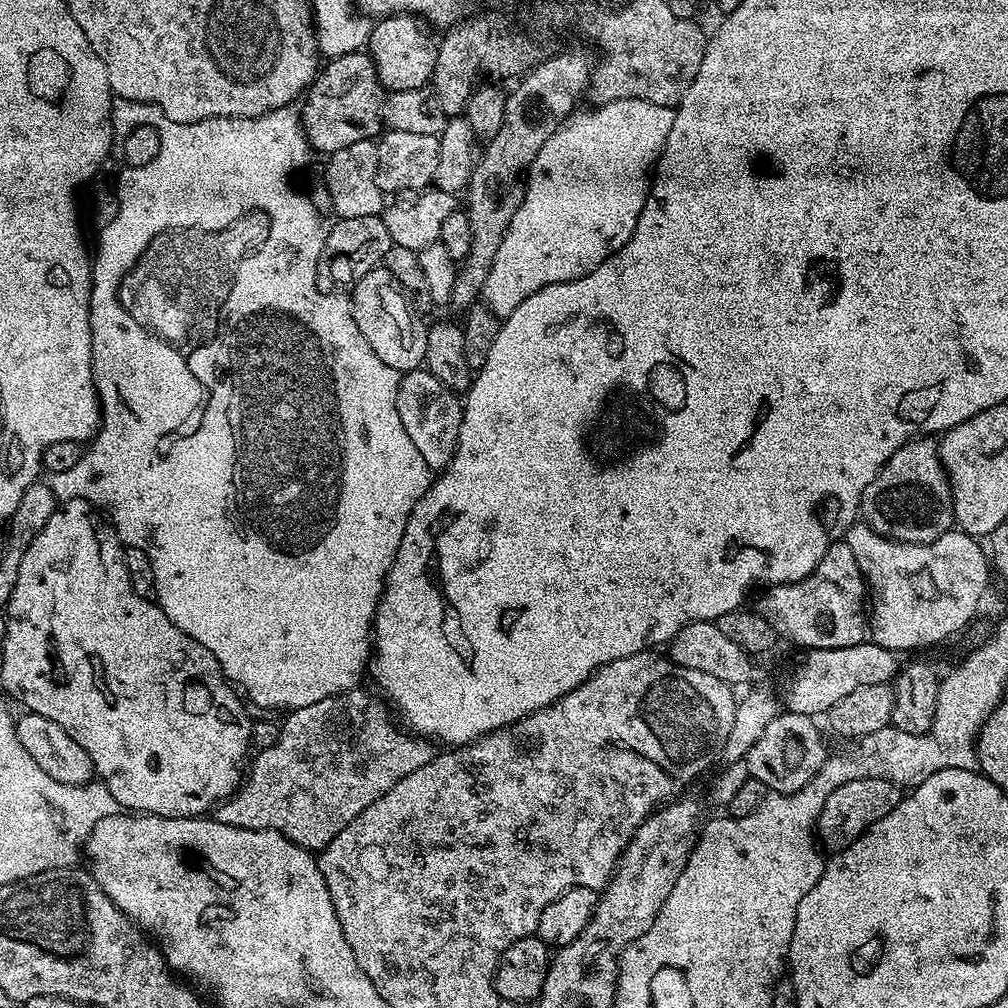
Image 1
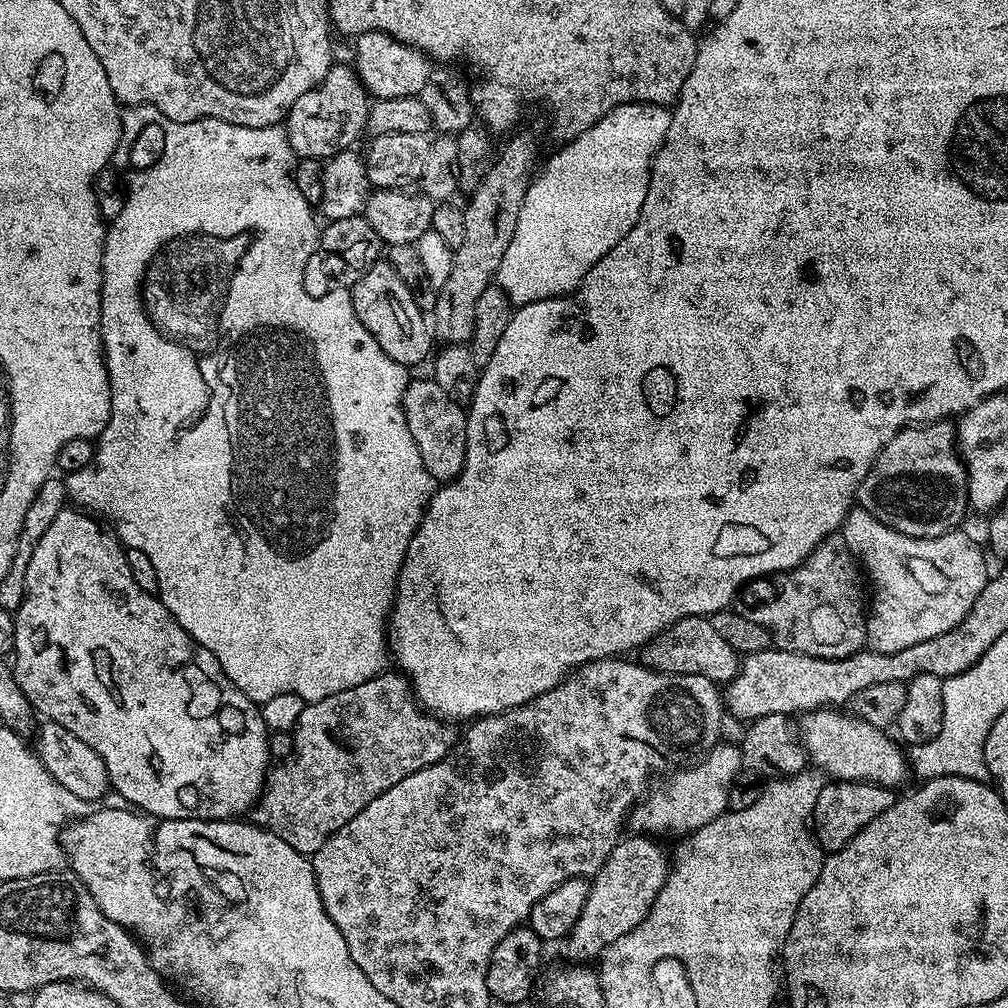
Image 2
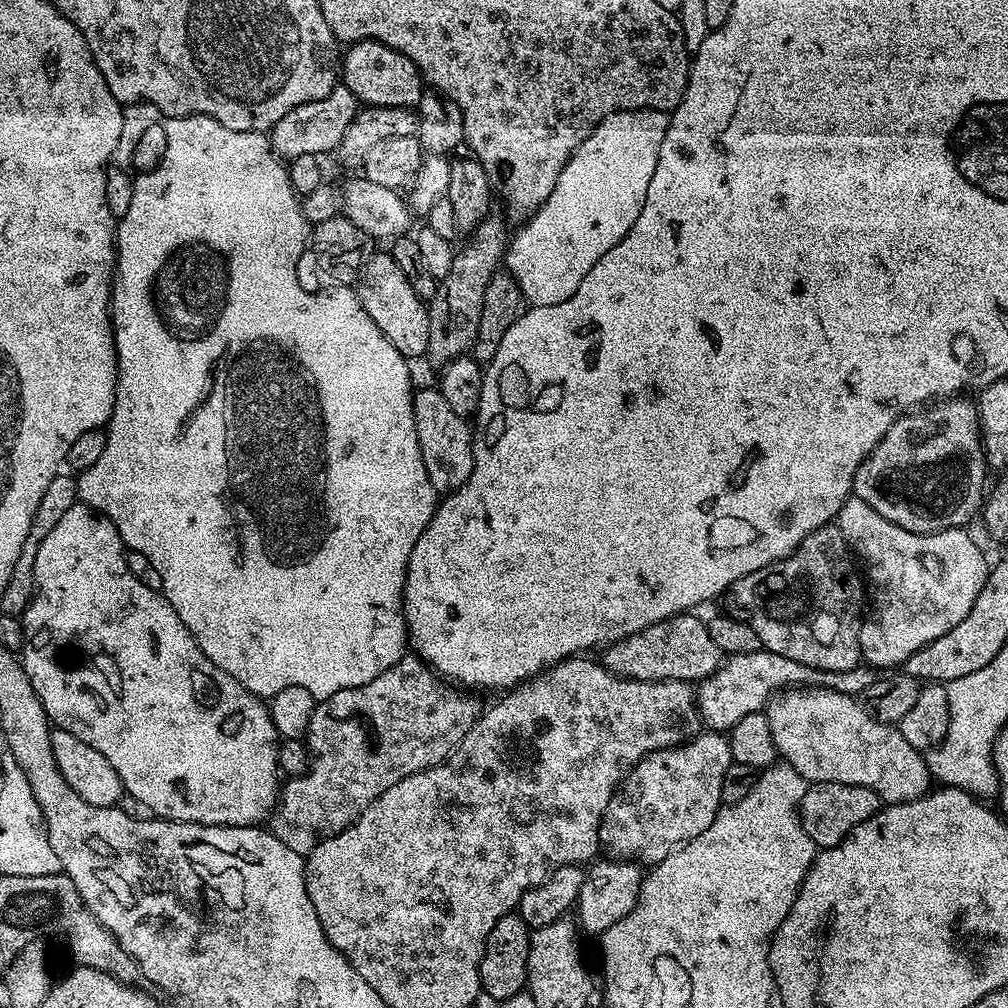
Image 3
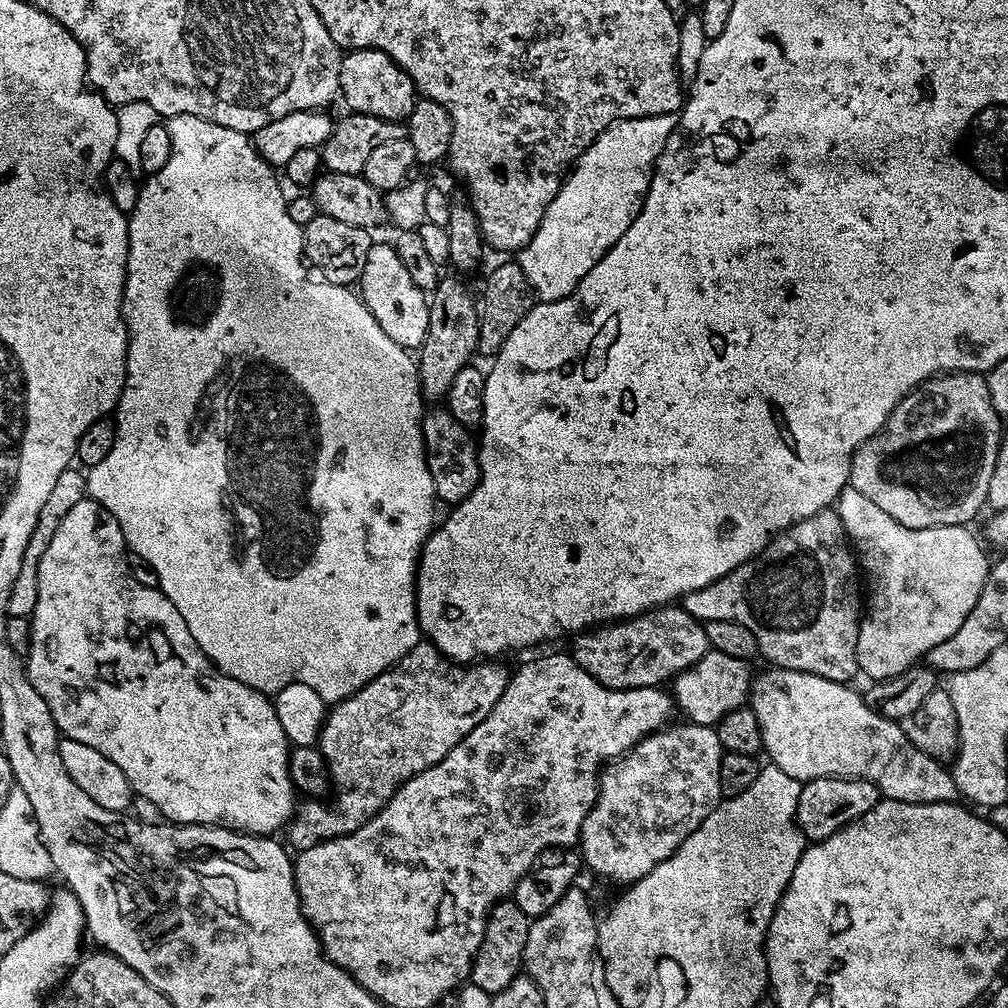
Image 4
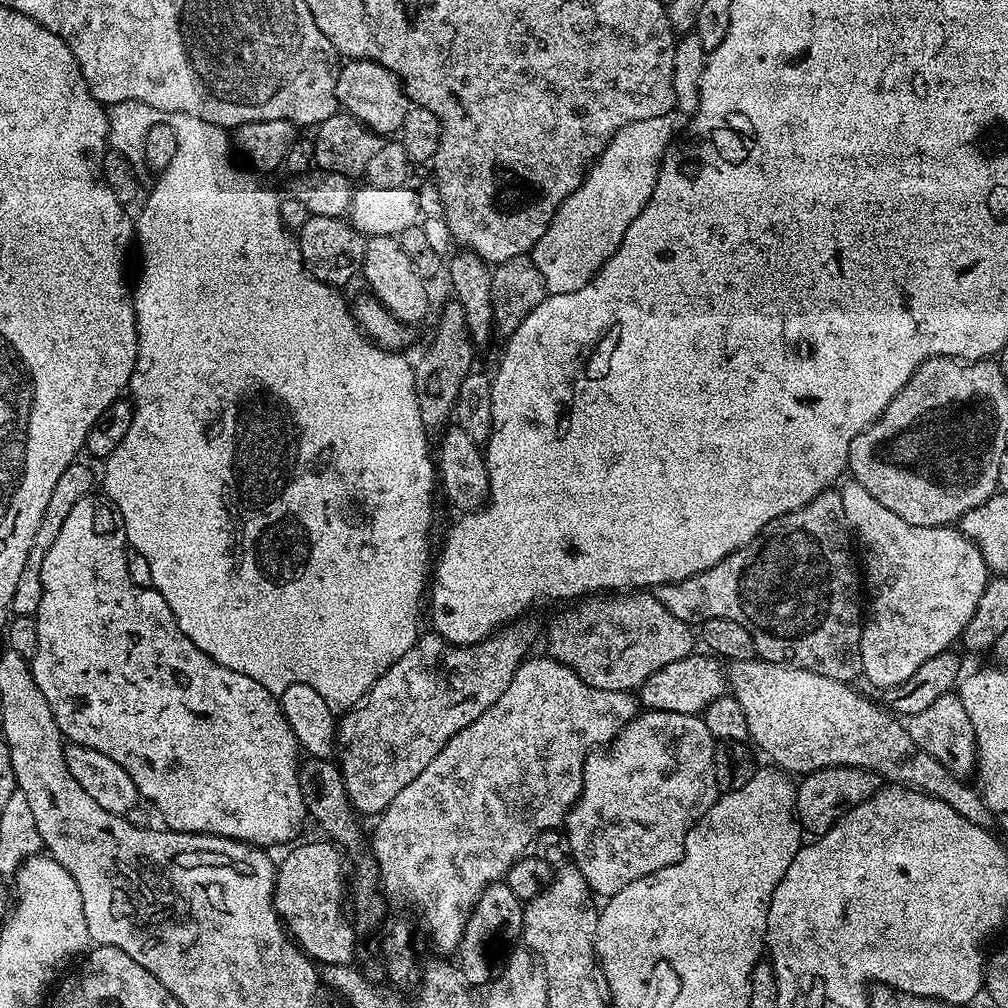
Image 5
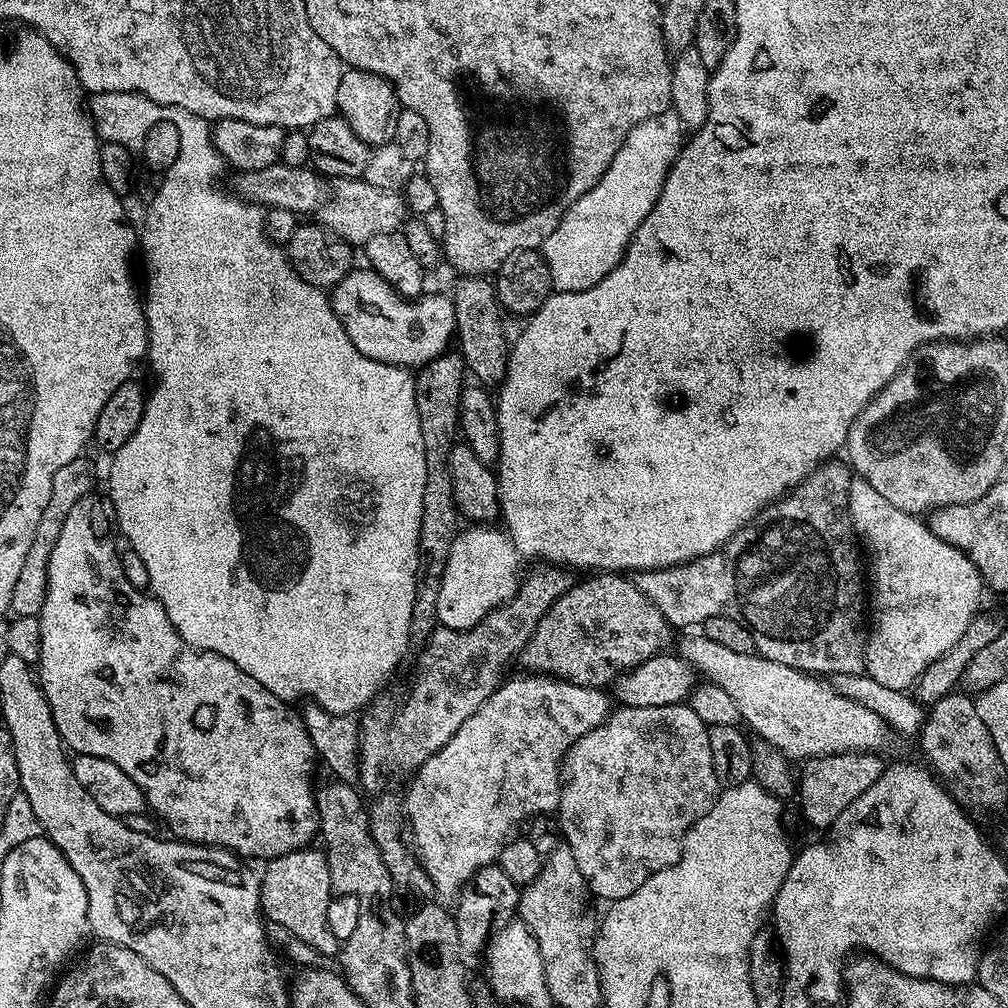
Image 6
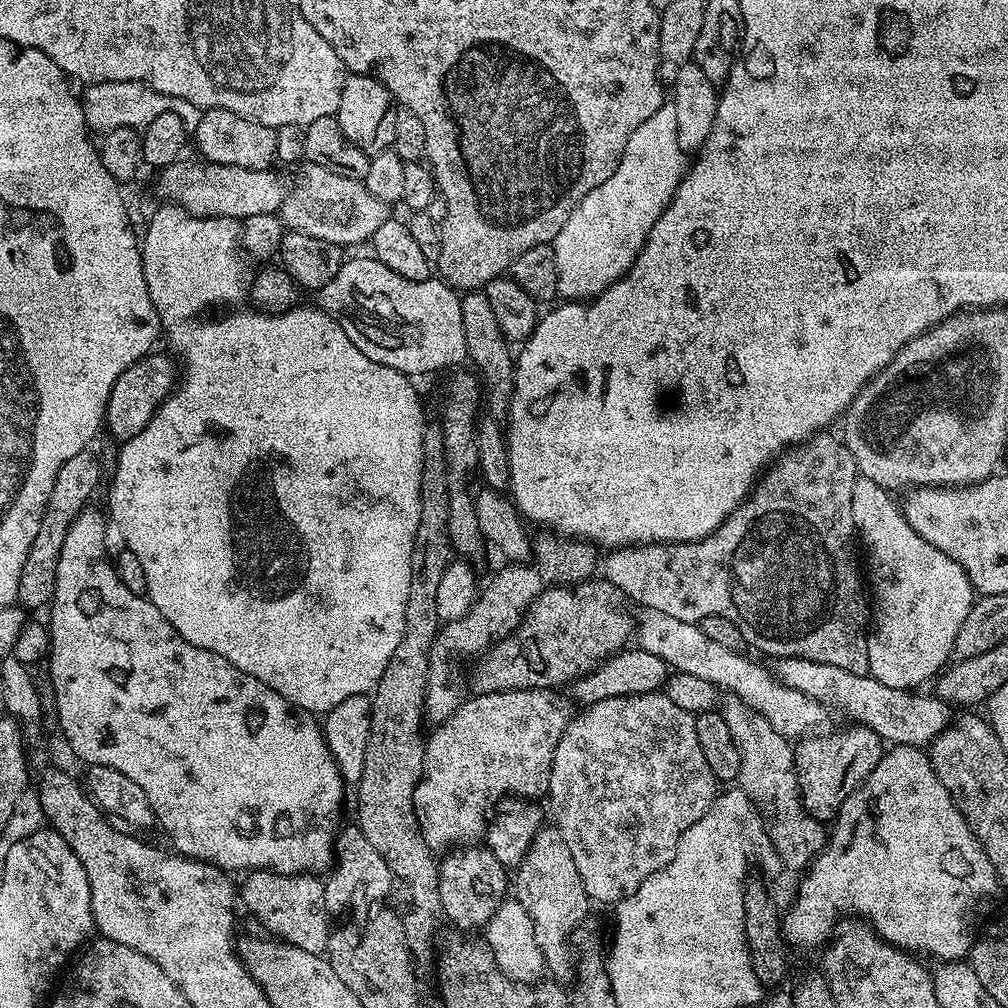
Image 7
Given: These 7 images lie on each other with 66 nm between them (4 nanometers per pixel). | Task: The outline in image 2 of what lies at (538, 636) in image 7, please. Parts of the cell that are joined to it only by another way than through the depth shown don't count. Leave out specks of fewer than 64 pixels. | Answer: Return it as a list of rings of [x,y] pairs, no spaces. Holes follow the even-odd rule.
[[[687,616],[674,622],[643,645],[638,656],[647,668],[655,672],[698,674],[710,678],[717,686],[727,684],[736,676],[742,659],[741,653],[736,652],[722,634],[715,632],[711,619],[702,616]]]

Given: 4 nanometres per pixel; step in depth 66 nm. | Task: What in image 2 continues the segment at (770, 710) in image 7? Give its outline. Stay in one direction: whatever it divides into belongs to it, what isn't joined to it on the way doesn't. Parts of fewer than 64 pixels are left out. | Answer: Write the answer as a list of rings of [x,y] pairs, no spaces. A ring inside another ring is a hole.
[[[835,707],[815,708],[812,712],[803,713],[799,720],[798,735],[804,745],[805,757],[825,777],[833,781],[865,780],[868,784],[881,784],[883,788],[896,790],[910,776],[905,749],[895,739],[892,741],[885,729]]]

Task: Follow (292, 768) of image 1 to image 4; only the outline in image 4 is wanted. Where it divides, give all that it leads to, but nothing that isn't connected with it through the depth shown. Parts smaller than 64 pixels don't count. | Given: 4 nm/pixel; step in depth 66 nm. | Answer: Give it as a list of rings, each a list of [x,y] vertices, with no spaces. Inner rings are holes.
[[[421,642],[415,644],[397,664],[362,686],[362,690],[331,705],[320,728],[318,749],[327,765],[331,791],[334,794],[336,791],[336,808],[327,808],[316,798],[297,803],[286,825],[287,847],[299,853],[310,850],[310,846],[318,846],[320,840],[333,840],[357,832],[374,818],[378,810],[382,810],[382,806],[406,781],[442,762],[442,758],[446,758],[446,754],[450,754],[450,750],[454,750],[454,746],[458,746],[458,742],[462,742],[462,738],[466,738],[466,734],[470,734],[470,730],[474,730],[474,726],[494,710],[494,702],[502,698],[510,672],[500,664],[503,663],[450,662],[434,645]]]

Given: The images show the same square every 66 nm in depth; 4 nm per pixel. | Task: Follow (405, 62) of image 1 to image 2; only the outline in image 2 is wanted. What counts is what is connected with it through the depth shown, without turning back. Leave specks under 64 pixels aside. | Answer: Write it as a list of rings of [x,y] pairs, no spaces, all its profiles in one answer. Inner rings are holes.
[[[367,32],[355,37],[354,44],[356,44],[354,69],[369,97],[381,100],[420,95],[422,86],[426,86],[433,70],[429,57],[420,49],[415,48],[413,44],[404,44],[385,32]]]

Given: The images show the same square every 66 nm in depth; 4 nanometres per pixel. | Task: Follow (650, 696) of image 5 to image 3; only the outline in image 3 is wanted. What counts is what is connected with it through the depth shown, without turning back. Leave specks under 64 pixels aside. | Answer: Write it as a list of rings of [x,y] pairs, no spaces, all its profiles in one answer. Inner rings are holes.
[[[761,650],[729,656],[714,674],[699,681],[695,689],[696,707],[700,710],[700,719],[705,729],[724,734],[742,718],[746,718],[746,714],[764,712],[769,700],[778,692],[790,688],[815,686],[859,697],[877,679],[877,673],[867,666],[845,672],[823,672],[817,668],[804,666],[802,662],[794,662],[791,658],[782,658],[782,654]]]

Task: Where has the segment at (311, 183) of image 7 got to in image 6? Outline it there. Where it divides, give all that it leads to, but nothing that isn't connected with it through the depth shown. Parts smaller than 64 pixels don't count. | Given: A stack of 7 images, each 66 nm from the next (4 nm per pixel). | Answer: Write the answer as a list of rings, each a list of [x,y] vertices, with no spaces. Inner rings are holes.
[[[363,178],[354,180],[336,180],[334,191],[318,213],[318,220],[323,227],[342,237],[353,246],[362,246],[374,234],[386,234],[397,231],[406,219],[406,205],[400,192],[378,190],[370,186]]]

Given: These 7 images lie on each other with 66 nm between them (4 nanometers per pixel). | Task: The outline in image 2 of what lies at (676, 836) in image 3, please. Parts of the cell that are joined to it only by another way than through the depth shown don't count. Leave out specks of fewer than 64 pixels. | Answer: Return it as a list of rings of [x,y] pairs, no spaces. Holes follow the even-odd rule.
[[[717,742],[695,762],[677,767],[673,771],[676,773],[669,780],[662,781],[652,793],[649,791],[642,802],[637,803],[628,813],[627,827],[633,833],[653,838],[683,837],[714,822],[714,818],[727,812],[730,786],[742,771],[742,761],[739,747],[735,743],[724,743]]]

